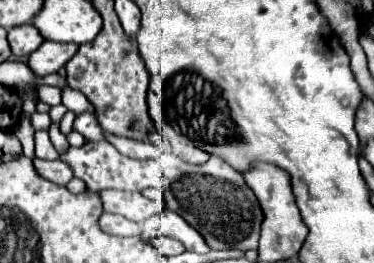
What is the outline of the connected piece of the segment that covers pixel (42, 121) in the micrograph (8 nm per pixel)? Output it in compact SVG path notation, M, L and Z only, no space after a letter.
M35 111L35 113L31 115L31 125L33 125L33 129L49 129L49 125L51 125L49 113L39 113L39 111Z

